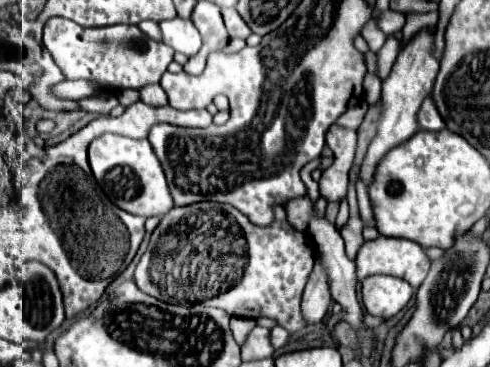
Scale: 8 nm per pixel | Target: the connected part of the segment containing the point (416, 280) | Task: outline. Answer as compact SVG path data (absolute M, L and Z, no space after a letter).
M379 235L377 239L373 241L365 241L357 253L357 277L359 281L369 277L369 275L393 275L393 277L401 277L405 279L407 283L411 283L413 289L417 289L425 275L429 273L429 267L431 267L431 259L427 257L427 251L415 243L415 241L409 241L409 239L393 239L393 237L383 237Z

